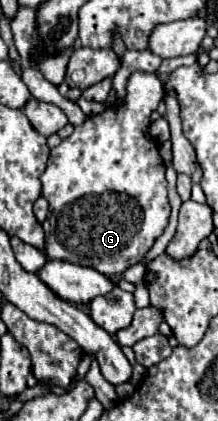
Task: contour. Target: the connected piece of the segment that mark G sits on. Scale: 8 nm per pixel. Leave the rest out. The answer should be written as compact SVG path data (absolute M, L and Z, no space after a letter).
M133 72L127 80L123 102L107 108L103 114L89 116L81 126L75 126L69 138L61 140L61 144L51 150L47 170L41 176L41 194L49 202L49 216L43 222L45 254L49 260L89 266L111 276L139 264L163 234L169 224L171 206L167 200L165 164L159 154L159 144L149 136L151 112L157 110L163 96L165 88L155 72Z

